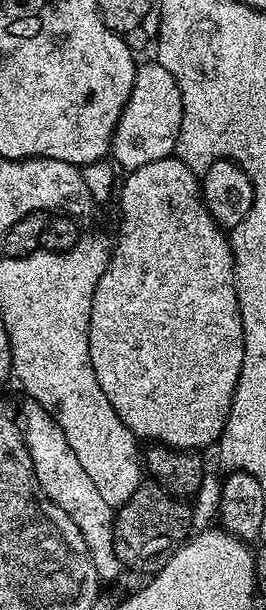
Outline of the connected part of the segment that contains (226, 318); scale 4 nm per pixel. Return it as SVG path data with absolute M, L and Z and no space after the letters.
M177 155L156 159L156 163L144 163L144 167L129 170L122 185L122 202L118 209L122 218L118 221L118 242L113 242L110 261L96 291L92 295L90 312L90 362L92 371L100 383L100 391L108 395L108 403L120 415L120 419L134 433L134 436L146 443L157 443L168 449L202 451L205 445L219 440L226 426L226 420L232 407L236 383L244 363L244 327L240 319L240 303L234 286L234 256L230 250L230 238L221 225L217 225L206 204L202 202L200 181L196 174L186 166Z

